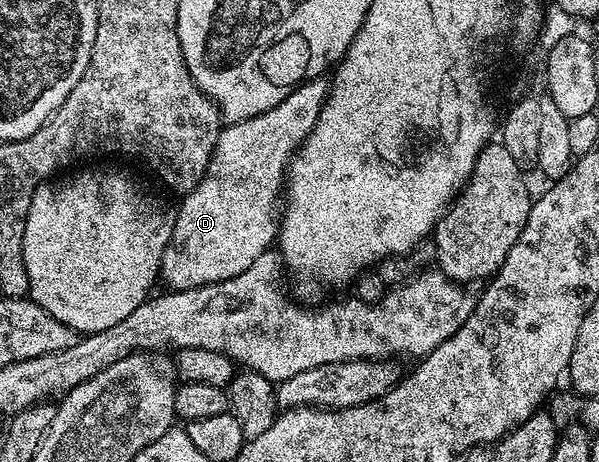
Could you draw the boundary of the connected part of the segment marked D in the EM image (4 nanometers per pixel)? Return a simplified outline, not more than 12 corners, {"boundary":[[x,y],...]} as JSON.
{"boundary":[[325,80],[227,124],[181,198],[171,290],[232,279],[275,244],[290,158]]}

